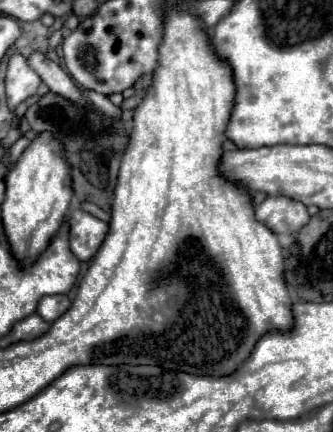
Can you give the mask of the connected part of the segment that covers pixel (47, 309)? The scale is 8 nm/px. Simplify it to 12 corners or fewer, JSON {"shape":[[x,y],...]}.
{"shape":[[66,295],[40,299],[36,313],[56,321],[68,307]]}

